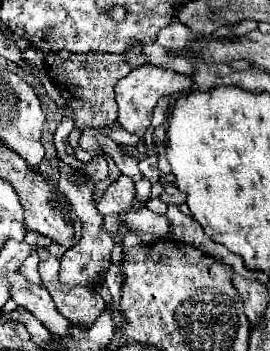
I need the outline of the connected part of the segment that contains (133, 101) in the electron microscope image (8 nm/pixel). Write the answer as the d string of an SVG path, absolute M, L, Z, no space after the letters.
M144 64L140 68L132 70L128 76L120 78L114 86L116 102L118 102L118 122L122 124L124 130L138 134L142 138L146 134L150 122L152 122L152 110L158 104L158 100L164 96L172 96L172 94L186 94L190 90L192 90L192 78L190 76Z

